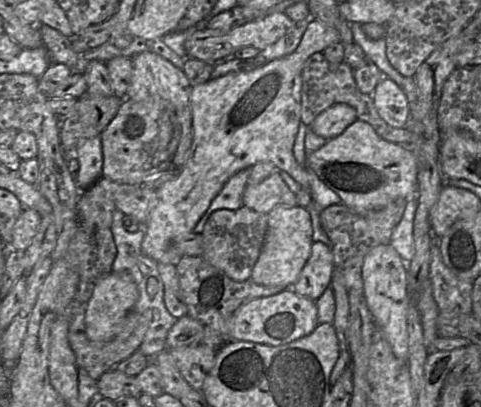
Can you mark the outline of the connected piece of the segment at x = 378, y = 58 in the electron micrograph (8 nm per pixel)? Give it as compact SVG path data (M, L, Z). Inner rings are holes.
M349 23L353 42L360 45L366 57L370 58L383 72L384 78L389 78L400 87L403 83L402 75L390 64L386 56L386 44L384 39L373 40L365 35L362 24Z

